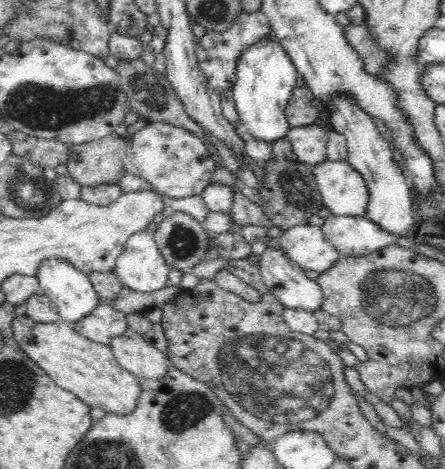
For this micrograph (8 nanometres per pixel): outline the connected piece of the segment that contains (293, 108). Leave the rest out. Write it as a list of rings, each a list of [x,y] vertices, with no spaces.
[[[305,87],[293,89],[293,95],[291,95],[287,109],[285,109],[291,129],[315,125],[315,121],[319,119],[319,113],[321,113],[321,109],[317,109],[313,105],[313,93],[309,89],[305,89]]]

